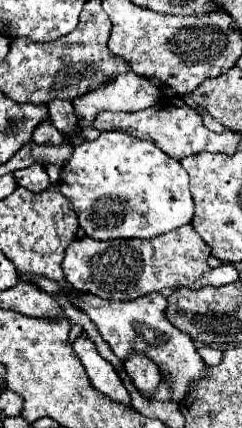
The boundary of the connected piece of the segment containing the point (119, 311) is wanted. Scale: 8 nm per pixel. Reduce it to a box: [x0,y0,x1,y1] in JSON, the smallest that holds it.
[72,289,204,401]

